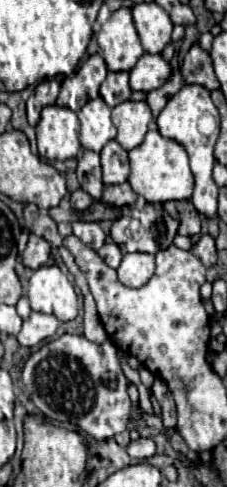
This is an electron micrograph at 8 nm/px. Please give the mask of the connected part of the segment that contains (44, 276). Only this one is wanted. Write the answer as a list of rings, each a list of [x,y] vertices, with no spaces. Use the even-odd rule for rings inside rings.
[[[43,265],[33,271],[27,299],[33,311],[55,315],[59,321],[71,321],[77,315],[77,295],[73,283],[57,265]]]

